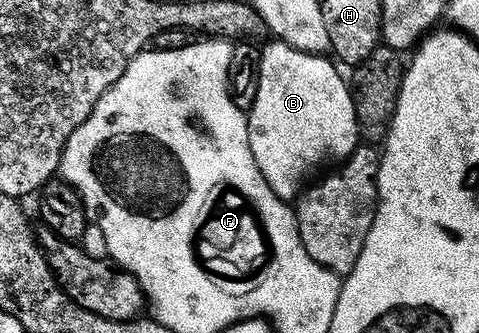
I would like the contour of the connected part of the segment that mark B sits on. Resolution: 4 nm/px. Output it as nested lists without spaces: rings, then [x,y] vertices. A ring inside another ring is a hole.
[[[272,41],[268,48],[265,46],[261,50],[258,97],[254,97],[252,110],[247,112],[250,153],[254,153],[254,161],[258,161],[258,169],[262,169],[262,177],[266,177],[266,185],[274,189],[279,199],[295,200],[305,186],[304,178],[315,167],[320,167],[323,163],[343,161],[358,146],[361,133],[356,126],[354,101],[349,84],[345,76],[344,79],[340,76],[339,69],[341,70],[331,58],[299,51],[289,43]]]

